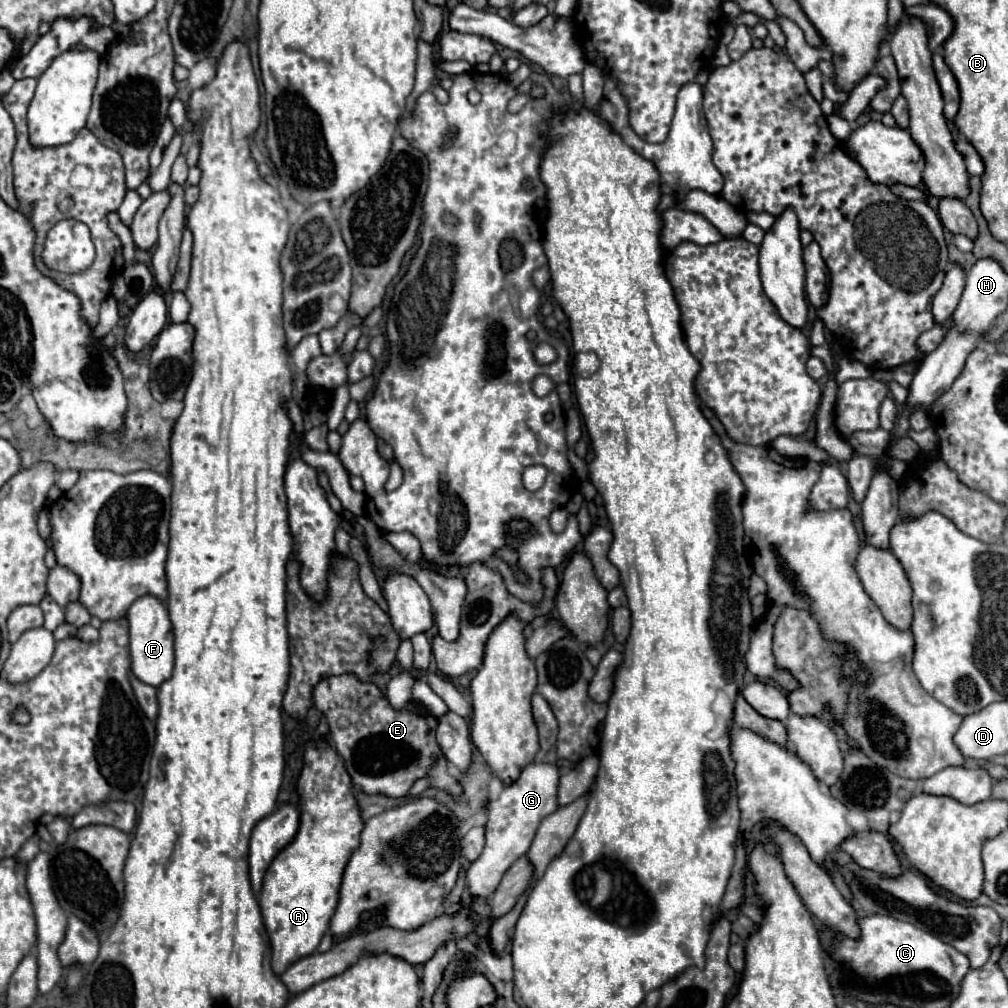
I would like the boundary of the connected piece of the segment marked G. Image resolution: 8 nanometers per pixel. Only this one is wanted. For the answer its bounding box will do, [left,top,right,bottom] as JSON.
[466,764,560,918]

